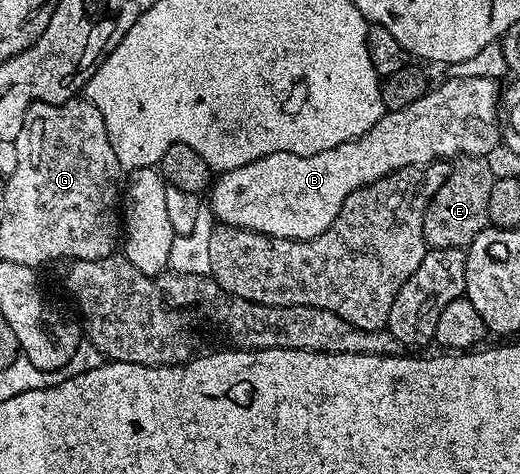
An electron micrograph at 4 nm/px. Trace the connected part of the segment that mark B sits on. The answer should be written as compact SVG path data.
M466 76L460 78L444 78L442 84L435 91L419 94L416 101L412 101L412 105L404 105L404 109L396 109L395 111L387 111L380 117L380 121L376 121L376 125L372 125L372 129L368 129L368 133L364 133L358 139L348 141L344 145L336 145L336 149L324 149L324 153L312 153L311 155L297 155L296 153L268 153L268 157L260 157L256 161L252 161L243 167L237 167L231 171L223 171L213 180L212 186L209 188L210 207L214 210L213 218L219 224L228 227L240 227L244 231L255 231L261 235L271 235L277 239L311 239L320 233L324 233L328 229L328 225L332 225L332 221L336 221L338 210L342 207L343 201L353 193L356 189L367 187L370 183L375 183L377 179L383 179L386 175L391 175L393 171L399 171L405 167L425 167L426 164L435 161L453 161L463 155L481 155L489 156L490 150L494 146L499 146L500 140L503 138L504 131L500 126L500 87L499 84L487 76Z

